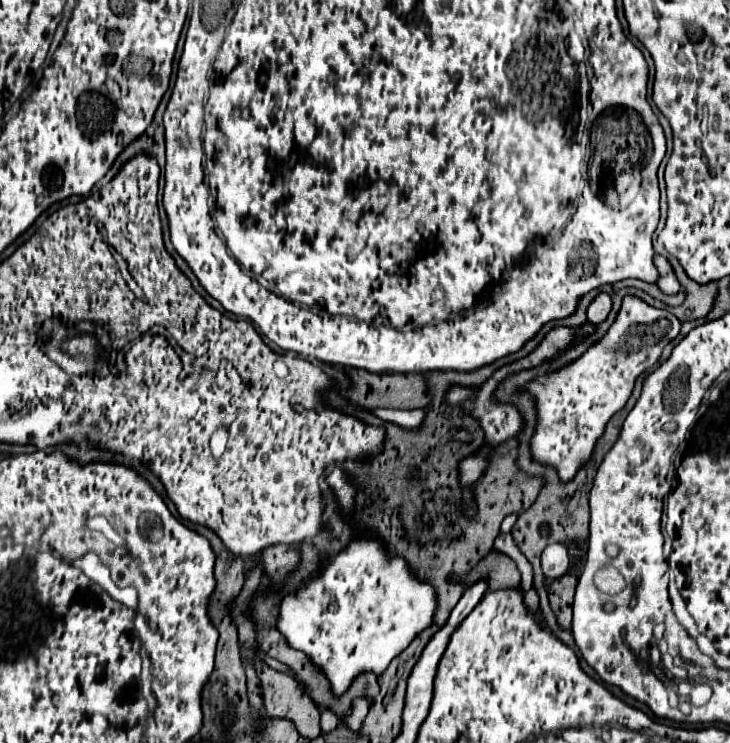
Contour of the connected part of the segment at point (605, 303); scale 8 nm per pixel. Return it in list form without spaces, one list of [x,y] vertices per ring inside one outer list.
[[[599,292],[587,308],[587,320],[593,322],[593,324],[603,322],[607,318],[609,310],[611,310],[611,296],[607,292]]]

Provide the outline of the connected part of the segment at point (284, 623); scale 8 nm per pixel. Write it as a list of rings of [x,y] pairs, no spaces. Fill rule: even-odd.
[[[363,538],[351,542],[345,552],[335,556],[323,568],[319,578],[311,580],[297,594],[283,598],[277,628],[287,638],[291,648],[305,652],[327,674],[335,694],[341,696],[357,674],[367,670],[381,674],[389,666],[389,662],[409,646],[413,636],[431,626],[433,608],[435,608],[433,590],[427,584],[421,584],[409,572],[405,560],[398,556],[388,557],[380,540]]]

